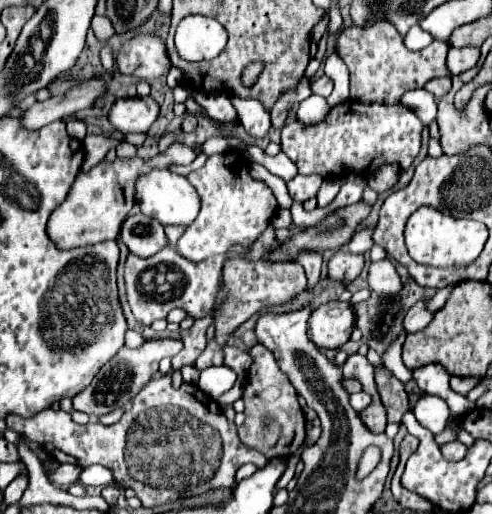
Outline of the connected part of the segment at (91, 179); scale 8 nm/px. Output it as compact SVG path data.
M173 141L165 153L155 155L149 161L139 157L133 159L115 159L113 163L101 161L89 173L79 173L67 199L51 213L47 221L47 235L59 249L75 249L85 245L95 245L101 241L115 239L121 223L135 205L135 177L153 167L171 167L171 165L189 165L195 159L195 153L185 143Z

